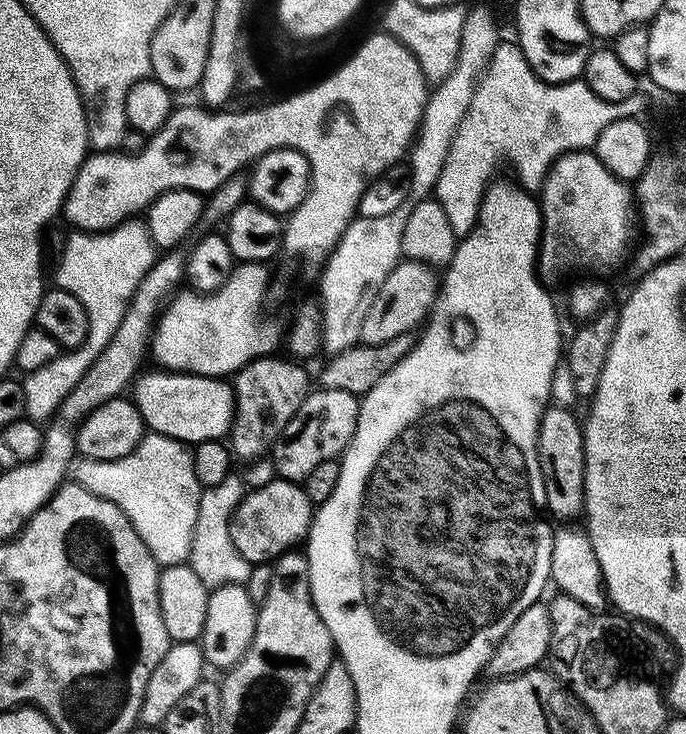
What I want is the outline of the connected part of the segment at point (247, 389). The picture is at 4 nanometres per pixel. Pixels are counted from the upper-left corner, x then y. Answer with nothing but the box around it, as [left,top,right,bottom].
[230,354,310,461]

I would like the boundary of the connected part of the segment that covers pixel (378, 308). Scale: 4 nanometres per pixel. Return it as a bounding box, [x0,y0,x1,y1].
[359,259,441,344]

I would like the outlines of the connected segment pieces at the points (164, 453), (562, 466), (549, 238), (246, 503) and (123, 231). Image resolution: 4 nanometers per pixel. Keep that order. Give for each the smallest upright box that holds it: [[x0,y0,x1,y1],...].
[[74,434,202,564],[536,408,584,522],[538,151,634,281],[229,478,314,566],[22,218,158,421]]

